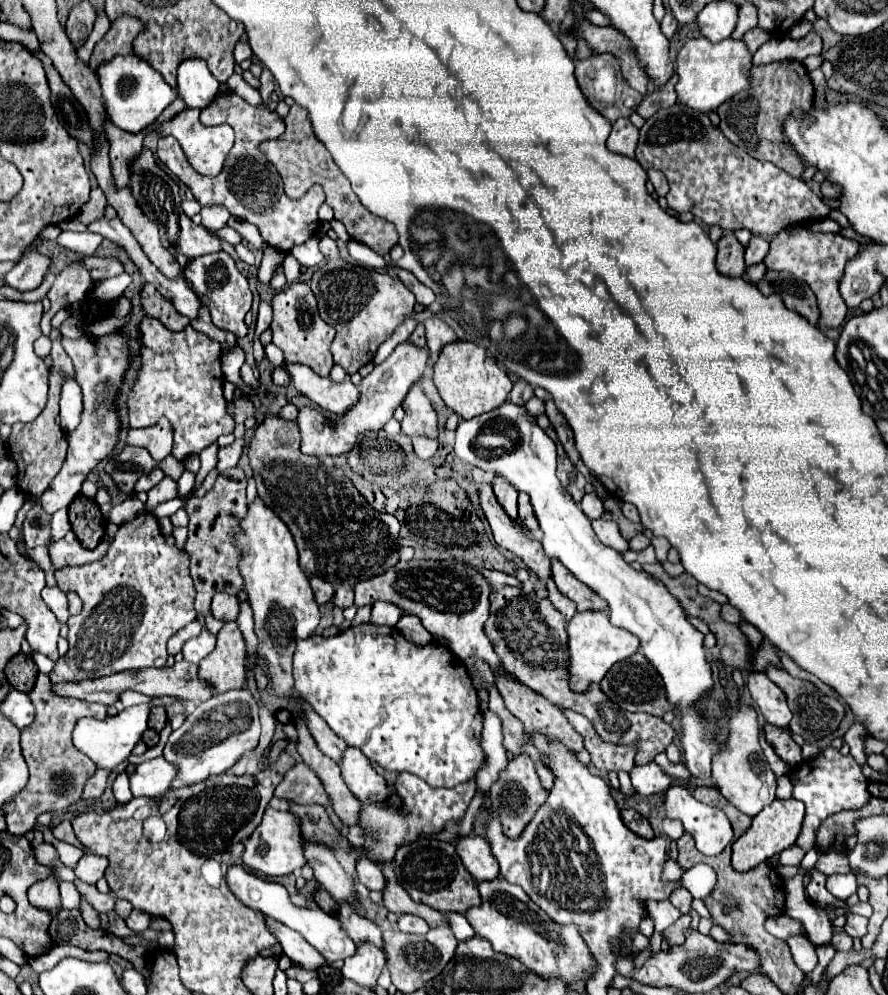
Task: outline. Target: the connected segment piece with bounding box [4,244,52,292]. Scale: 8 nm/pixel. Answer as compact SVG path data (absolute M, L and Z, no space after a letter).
M32 244L30 248L26 248L24 256L14 264L14 268L4 276L4 280L8 286L20 292L34 290L42 284L50 264L52 264L52 258L46 254L40 254L36 250L36 244Z

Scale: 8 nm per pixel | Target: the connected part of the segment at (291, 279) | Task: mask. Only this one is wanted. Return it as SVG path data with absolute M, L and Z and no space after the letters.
M290 254L286 256L286 282L288 282L288 284L298 282L298 262L296 262L296 258L292 258Z

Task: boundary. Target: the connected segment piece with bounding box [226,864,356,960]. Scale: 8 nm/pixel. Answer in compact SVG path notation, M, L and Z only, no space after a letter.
M228 866L228 872L226 872L226 884L228 888L232 890L232 894L248 908L254 908L254 910L260 910L262 914L266 914L268 918L274 918L274 920L280 920L282 924L294 928L296 932L300 932L314 948L318 948L318 952L328 958L328 960L344 960L348 956L354 956L356 952L356 944L354 940L350 940L350 936L346 936L346 932L342 932L342 924L336 916L332 914L326 914L324 910L320 908L302 908L302 906L296 906L290 896L288 896L288 890L278 884L278 882L272 882L272 880L264 880L252 872L248 872L246 868L242 866Z

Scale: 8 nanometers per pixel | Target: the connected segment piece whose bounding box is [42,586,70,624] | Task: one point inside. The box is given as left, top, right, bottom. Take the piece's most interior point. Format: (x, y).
(54, 597)

